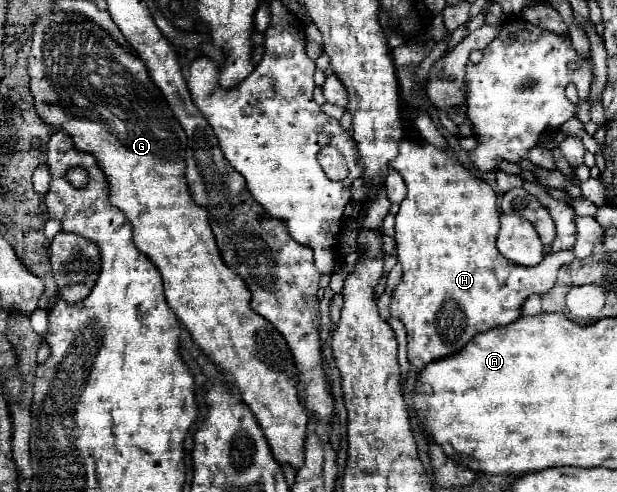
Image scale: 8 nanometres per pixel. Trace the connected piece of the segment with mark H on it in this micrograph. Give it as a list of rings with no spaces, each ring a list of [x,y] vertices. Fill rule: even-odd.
[[[405,140],[399,144],[399,154],[391,160],[391,168],[403,176],[407,198],[401,202],[395,216],[397,258],[403,266],[403,276],[391,290],[389,312],[393,318],[399,318],[407,330],[407,356],[413,372],[419,374],[429,362],[463,350],[475,334],[515,322],[521,316],[523,302],[531,294],[547,294],[555,286],[559,266],[571,262],[575,254],[571,250],[547,254],[533,268],[513,266],[505,256],[501,256],[495,248],[495,234],[499,230],[497,196],[487,182],[475,178],[471,170],[463,168],[453,158],[451,150],[437,150],[423,140]]]

